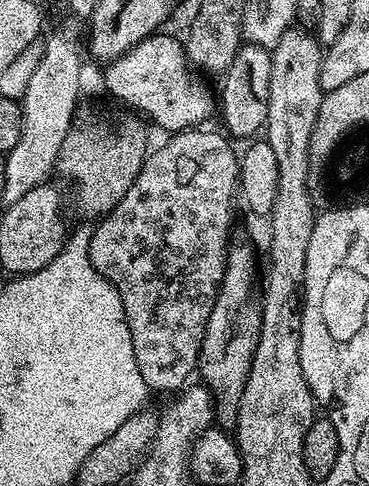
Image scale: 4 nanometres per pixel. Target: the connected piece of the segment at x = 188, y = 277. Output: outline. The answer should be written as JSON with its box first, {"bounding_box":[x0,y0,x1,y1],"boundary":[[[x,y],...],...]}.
{"bounding_box":[88,129,240,393],"boundary":[[[204,129],[175,132],[165,147],[156,152],[153,150],[145,158],[134,185],[126,189],[126,197],[122,197],[116,208],[95,224],[88,246],[94,269],[116,287],[126,313],[138,373],[142,373],[142,381],[146,381],[152,393],[179,392],[197,370],[206,321],[210,321],[226,269],[232,198],[235,200],[238,195],[240,165],[237,152],[232,152],[227,143],[229,140],[223,134],[200,130]]]}

